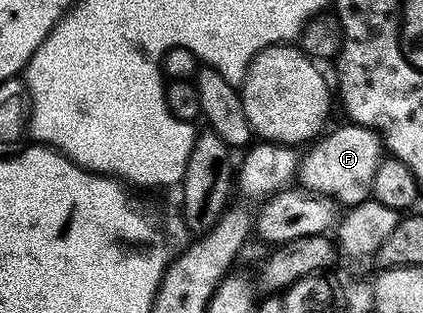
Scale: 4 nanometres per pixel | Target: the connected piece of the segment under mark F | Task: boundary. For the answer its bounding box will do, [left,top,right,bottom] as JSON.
[296,123,383,207]

